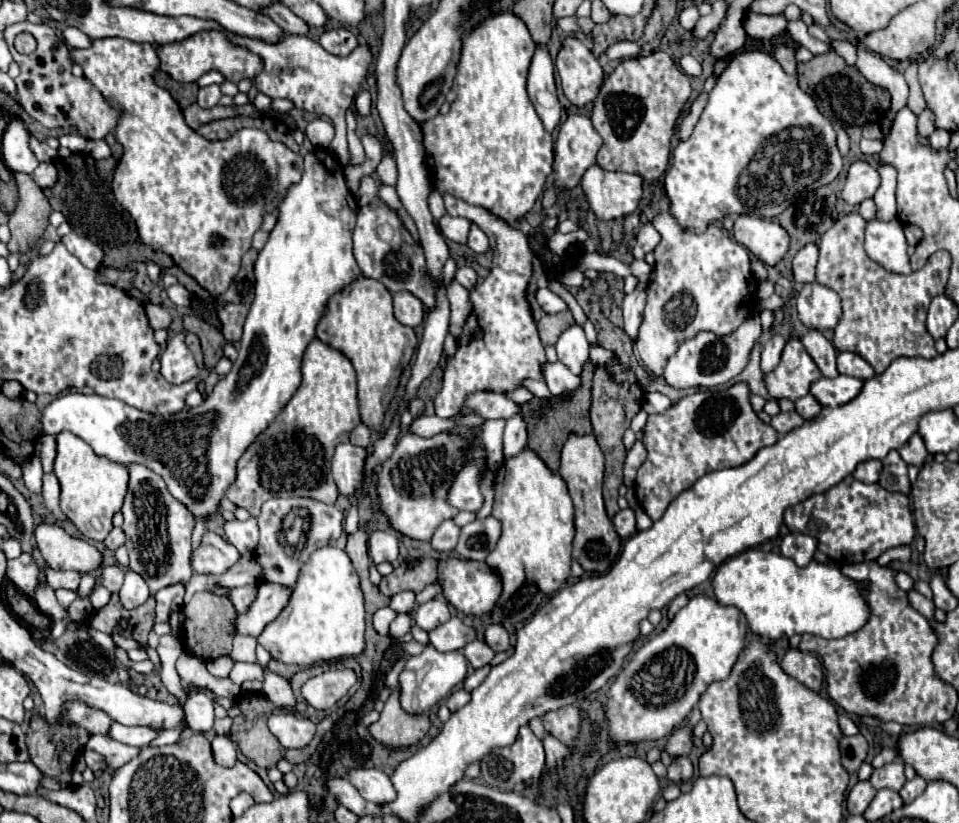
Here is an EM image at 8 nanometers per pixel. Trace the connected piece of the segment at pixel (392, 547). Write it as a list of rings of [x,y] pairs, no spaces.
[[[375,530],[369,538],[369,558],[375,564],[381,562],[395,562],[399,556],[399,538],[393,532],[381,532]]]

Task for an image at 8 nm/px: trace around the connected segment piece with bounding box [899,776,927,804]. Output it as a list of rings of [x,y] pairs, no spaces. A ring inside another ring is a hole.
[[[915,776],[911,782],[905,782],[905,786],[899,790],[899,796],[903,798],[903,802],[905,802],[905,804],[909,804],[909,802],[913,802],[917,796],[921,796],[921,794],[923,794],[925,786],[927,786],[927,782],[925,782],[923,778]]]

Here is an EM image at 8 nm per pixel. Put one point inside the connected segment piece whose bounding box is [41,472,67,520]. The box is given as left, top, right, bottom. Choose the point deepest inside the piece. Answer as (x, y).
(51, 488)

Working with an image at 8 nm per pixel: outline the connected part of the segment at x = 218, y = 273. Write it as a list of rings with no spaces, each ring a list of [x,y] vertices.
[[[99,38],[93,40],[91,48],[71,50],[71,56],[83,68],[85,78],[121,112],[115,138],[123,146],[123,156],[113,176],[113,194],[135,220],[141,242],[169,254],[213,298],[221,296],[239,272],[241,256],[251,248],[253,234],[261,228],[263,216],[275,212],[289,186],[303,176],[303,158],[283,142],[273,142],[263,130],[255,128],[243,128],[223,142],[209,142],[199,136],[185,124],[183,112],[173,96],[153,82],[159,56],[151,44],[137,44],[125,38]]]

